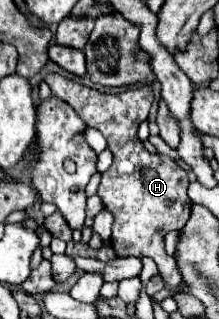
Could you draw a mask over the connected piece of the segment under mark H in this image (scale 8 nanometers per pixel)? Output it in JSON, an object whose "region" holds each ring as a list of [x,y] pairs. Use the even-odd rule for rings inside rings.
{"region":[[[49,73],[45,77],[45,83],[51,87],[53,95],[69,103],[89,127],[99,129],[105,135],[109,149],[113,151],[113,165],[105,173],[101,173],[101,183],[97,189],[97,195],[101,197],[105,209],[109,209],[115,215],[111,237],[113,249],[117,251],[117,255],[153,257],[159,267],[159,275],[163,277],[165,289],[177,287],[181,283],[181,275],[177,271],[175,259],[165,255],[163,237],[165,233],[183,227],[189,219],[189,179],[187,173],[171,157],[159,157],[149,153],[137,137],[137,127],[141,121],[147,119],[153,103],[151,87],[145,85],[139,89],[127,89],[121,95],[113,95],[85,87],[77,81],[71,81],[55,73]]]}

